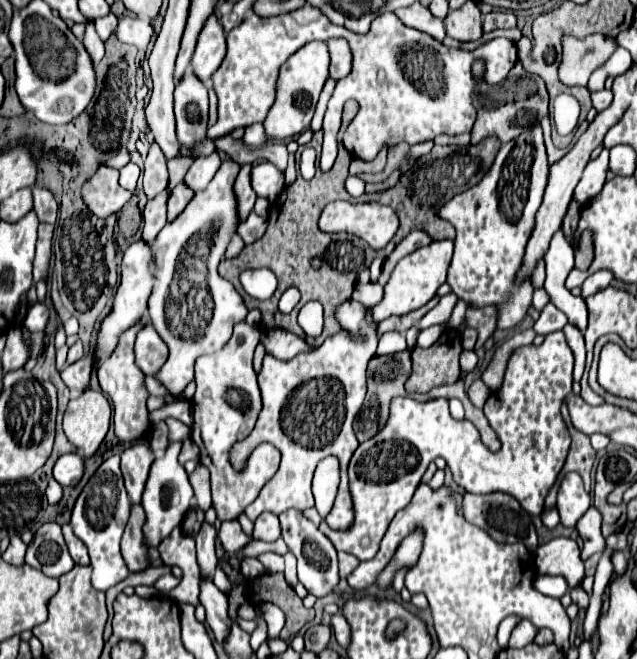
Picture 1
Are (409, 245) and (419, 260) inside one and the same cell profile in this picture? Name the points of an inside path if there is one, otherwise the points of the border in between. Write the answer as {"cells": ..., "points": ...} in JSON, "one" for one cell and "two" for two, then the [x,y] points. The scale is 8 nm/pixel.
{"cells":"two","points":[[383,286],[388,282],[393,268],[395,268],[400,259],[411,255],[414,251],[419,250],[419,248],[430,245],[433,240]]}

